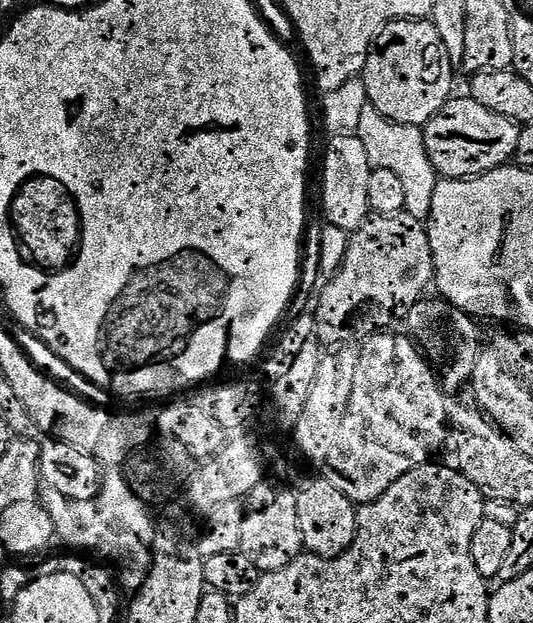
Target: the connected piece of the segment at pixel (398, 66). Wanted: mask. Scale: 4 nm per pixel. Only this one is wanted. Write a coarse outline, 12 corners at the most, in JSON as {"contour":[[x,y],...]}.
{"contour":[[430,19],[386,24],[361,73],[370,107],[426,126],[452,99]]}

